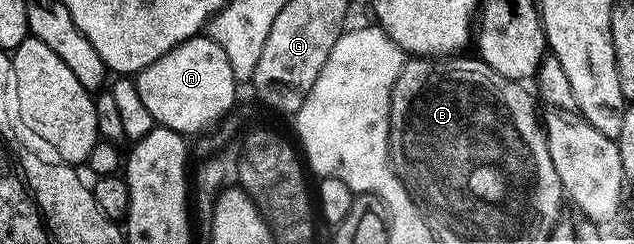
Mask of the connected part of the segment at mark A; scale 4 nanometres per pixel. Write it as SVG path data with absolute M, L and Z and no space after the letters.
M207 35L190 37L172 47L172 51L160 55L156 63L136 74L136 84L140 100L148 107L155 123L182 134L186 139L221 126L236 109L234 100L240 88L228 55Z

